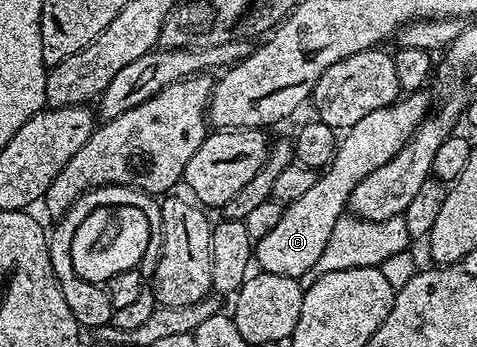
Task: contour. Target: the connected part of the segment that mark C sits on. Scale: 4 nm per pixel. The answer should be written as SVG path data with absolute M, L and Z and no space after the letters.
M416 92L400 97L385 108L377 108L377 112L369 112L369 116L357 120L357 124L346 130L339 138L339 147L335 149L333 160L316 177L313 188L309 188L301 200L286 203L281 220L273 227L273 232L254 243L253 258L262 273L298 279L303 273L309 272L320 259L333 233L333 224L344 217L355 185L365 180L369 172L381 168L381 164L393 160L415 135L423 119L428 117L432 106L425 95Z

